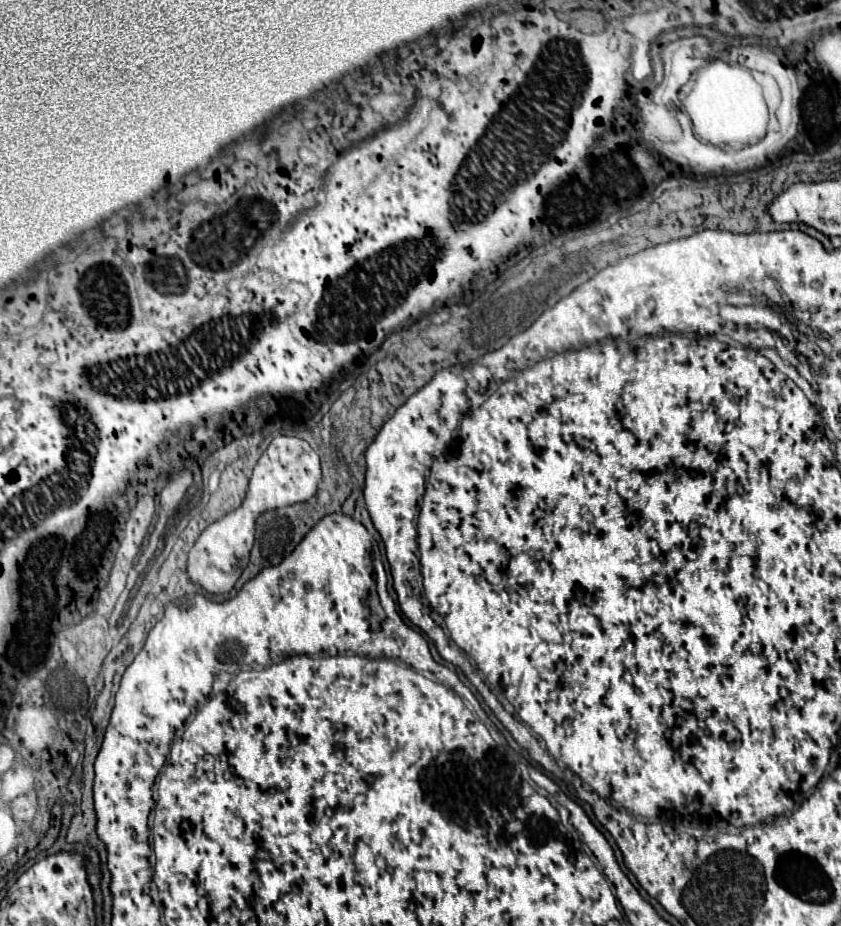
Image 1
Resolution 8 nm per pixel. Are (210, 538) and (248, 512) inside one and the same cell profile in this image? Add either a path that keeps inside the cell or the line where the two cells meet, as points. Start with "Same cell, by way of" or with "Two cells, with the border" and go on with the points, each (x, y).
Same cell, by way of (223, 529)

